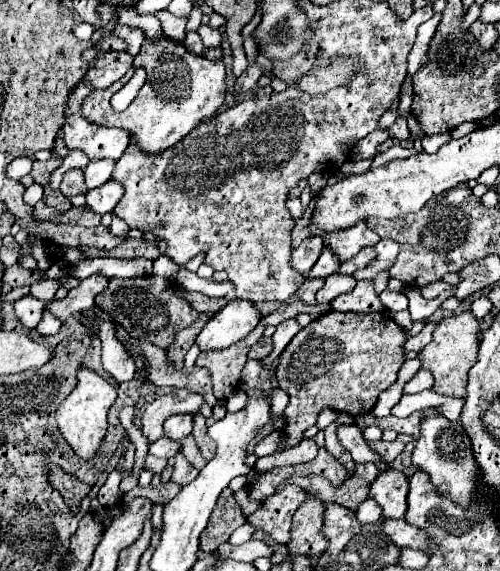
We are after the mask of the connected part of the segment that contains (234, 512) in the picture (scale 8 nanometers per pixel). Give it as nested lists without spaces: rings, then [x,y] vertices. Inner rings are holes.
[[[226,488],[220,498],[218,498],[218,504],[212,512],[212,518],[206,526],[206,530],[202,532],[200,536],[200,550],[202,552],[212,552],[218,544],[222,542],[228,542],[230,534],[242,526],[246,522],[246,516],[240,512],[240,508],[236,506],[234,502],[234,496],[232,496],[232,490]]]

